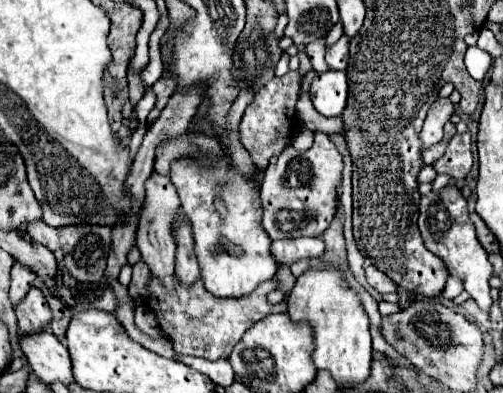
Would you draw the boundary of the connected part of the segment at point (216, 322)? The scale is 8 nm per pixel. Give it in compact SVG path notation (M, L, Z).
M149 273L147 307L149 307L149 311L153 311L161 331L173 343L173 349L177 353L203 357L203 359L209 359L209 361L217 361L221 357L229 357L231 355L233 347L241 341L243 333L253 323L257 323L265 315L283 313L287 309L285 303L271 305L267 301L267 293L277 289L277 283L279 283L279 279L275 275L271 281L261 283L255 291L251 291L251 295L245 295L243 299L219 299L219 297L211 295L203 287L201 279L197 279L193 285L183 285L175 277L175 287L171 291L167 291L163 287L163 283L159 283L155 279L155 275Z

